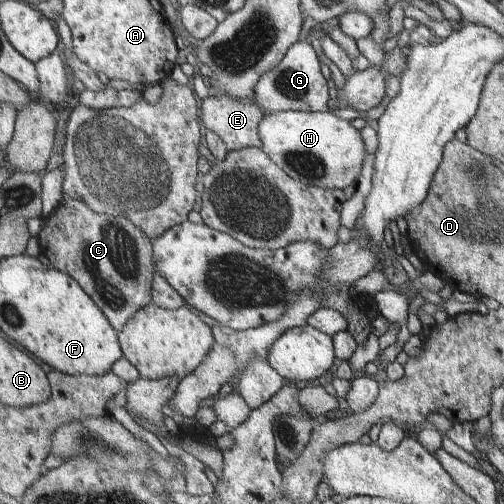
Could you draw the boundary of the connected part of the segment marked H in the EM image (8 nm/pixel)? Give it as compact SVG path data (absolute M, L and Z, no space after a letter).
M281 111L266 113L260 122L262 149L289 176L306 185L328 189L354 186L367 156L365 140L351 122L327 111Z

